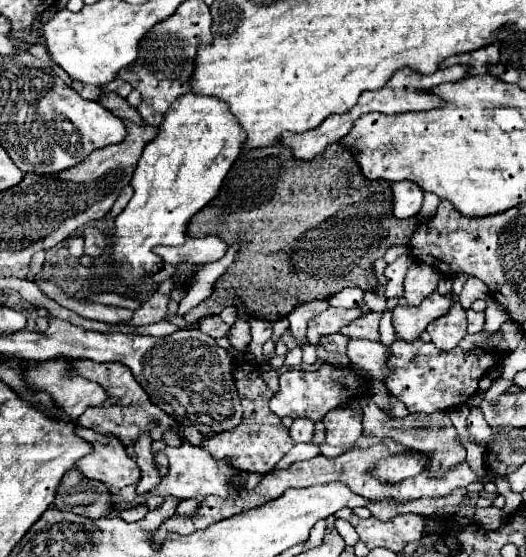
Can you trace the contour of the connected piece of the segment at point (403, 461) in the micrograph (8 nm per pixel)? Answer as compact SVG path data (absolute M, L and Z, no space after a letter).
M393 455L377 463L375 475L379 475L387 483L397 483L401 479L413 477L423 469L423 461L411 455Z

